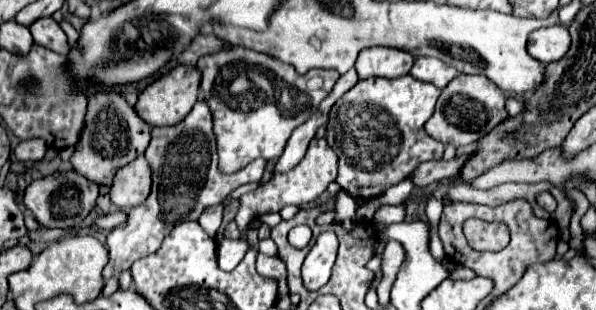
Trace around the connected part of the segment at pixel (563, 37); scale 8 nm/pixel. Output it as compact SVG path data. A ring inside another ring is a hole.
M562 24L538 28L528 38L528 52L544 64L560 60L570 48L568 28Z

